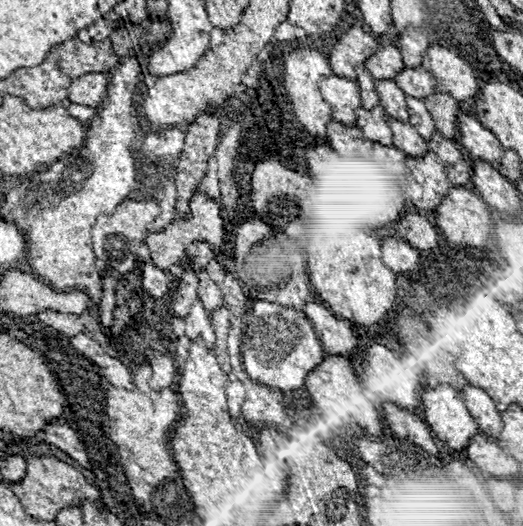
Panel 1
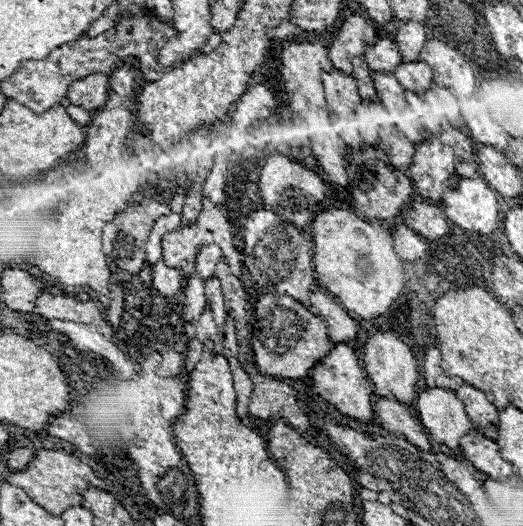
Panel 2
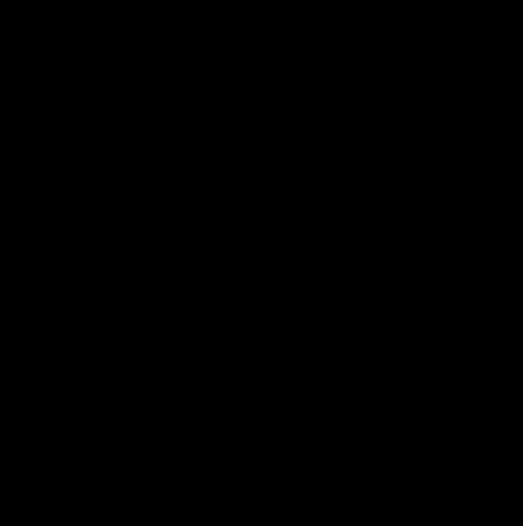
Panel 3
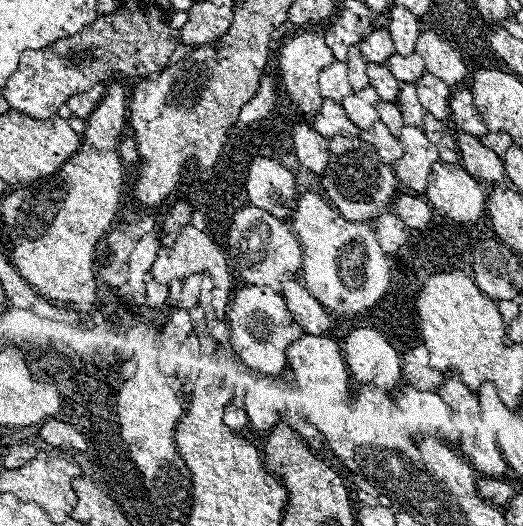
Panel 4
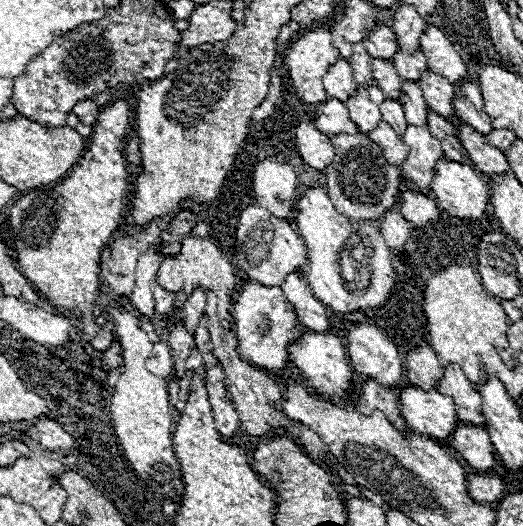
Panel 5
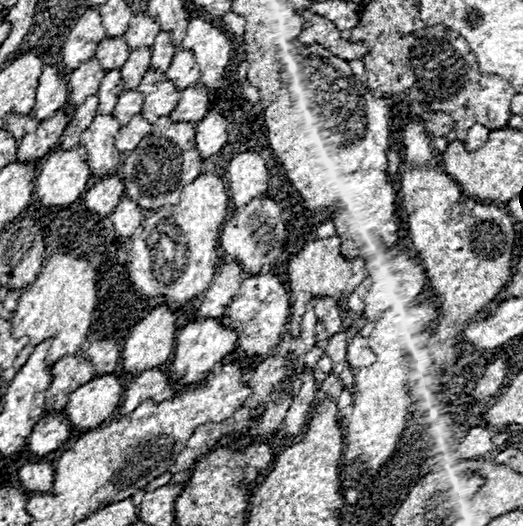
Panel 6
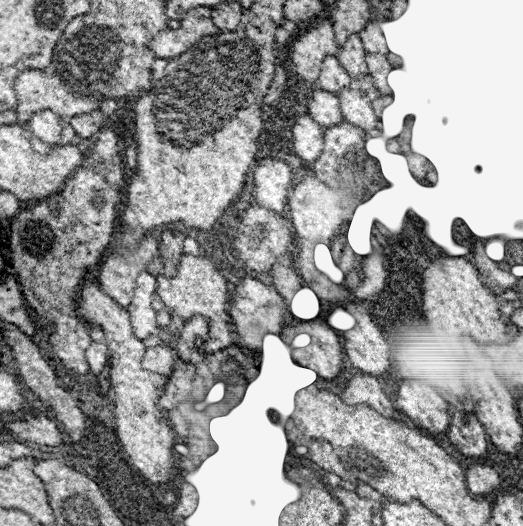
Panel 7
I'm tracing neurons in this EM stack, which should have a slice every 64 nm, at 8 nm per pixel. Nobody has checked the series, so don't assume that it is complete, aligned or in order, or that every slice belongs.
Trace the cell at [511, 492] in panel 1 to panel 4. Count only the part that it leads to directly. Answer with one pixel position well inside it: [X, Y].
[494, 491]

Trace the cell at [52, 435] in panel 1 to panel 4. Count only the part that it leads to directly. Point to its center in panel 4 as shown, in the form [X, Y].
[56, 434]

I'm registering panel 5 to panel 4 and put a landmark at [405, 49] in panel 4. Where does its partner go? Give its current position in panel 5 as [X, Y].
[411, 50]

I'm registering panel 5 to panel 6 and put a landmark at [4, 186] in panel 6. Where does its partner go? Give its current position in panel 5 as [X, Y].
[515, 194]

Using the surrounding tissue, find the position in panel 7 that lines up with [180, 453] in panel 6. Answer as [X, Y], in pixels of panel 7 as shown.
[339, 461]

